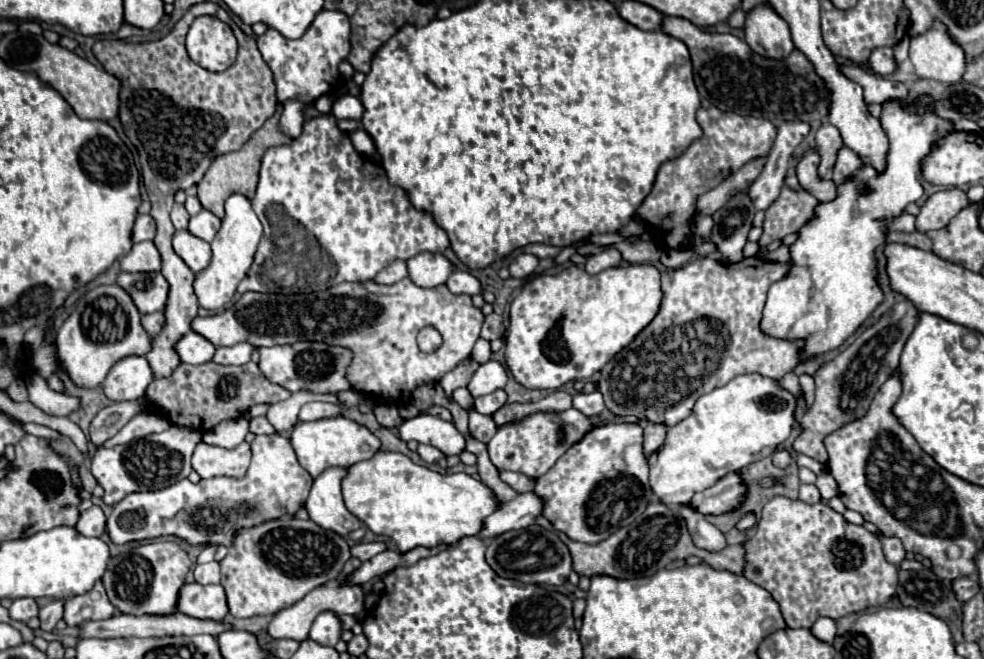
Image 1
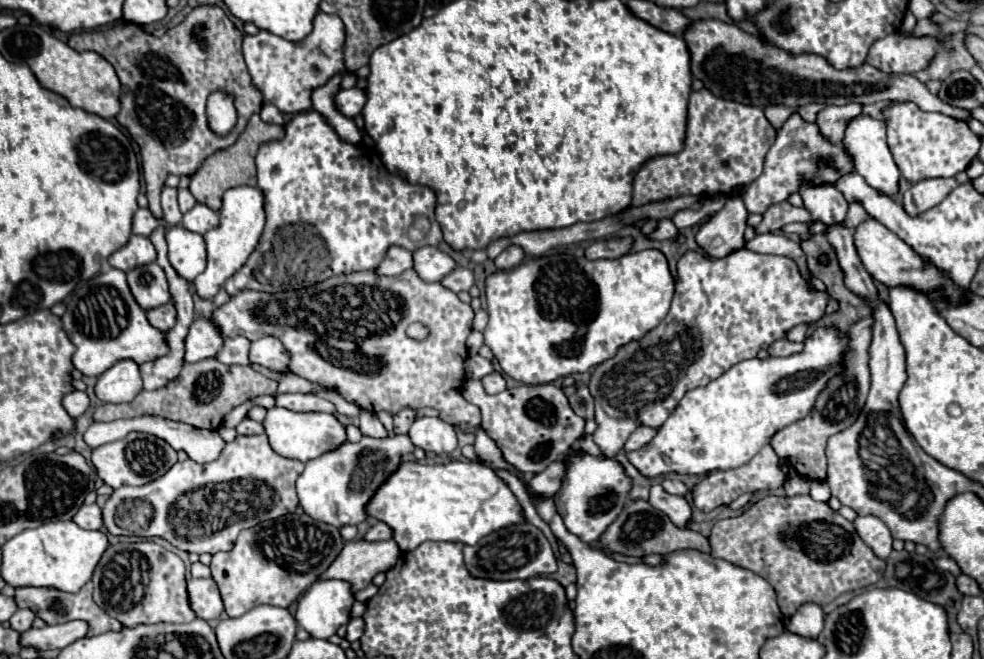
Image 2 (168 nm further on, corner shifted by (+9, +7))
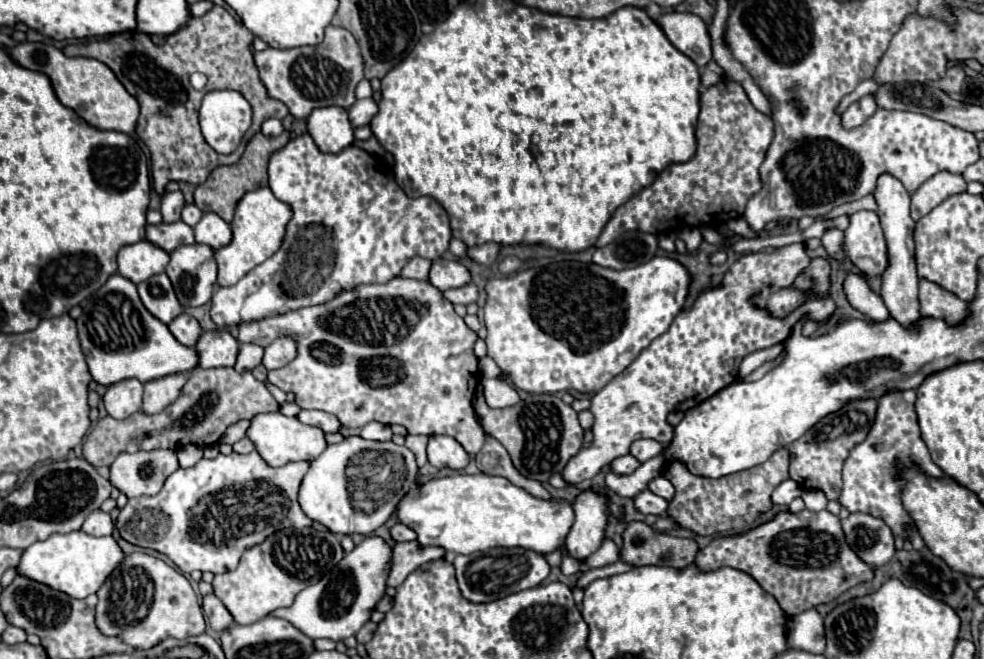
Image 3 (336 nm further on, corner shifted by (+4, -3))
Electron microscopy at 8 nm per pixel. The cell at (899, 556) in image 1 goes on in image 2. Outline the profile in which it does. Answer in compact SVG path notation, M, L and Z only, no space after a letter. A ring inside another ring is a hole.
M857 516L853 520L853 526L861 540L873 550L877 558L887 558L893 550L893 538L889 528L877 518L877 516Z

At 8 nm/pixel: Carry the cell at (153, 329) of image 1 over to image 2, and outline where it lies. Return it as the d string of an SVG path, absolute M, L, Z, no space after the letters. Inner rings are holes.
M169 302L169 304L163 304L161 308L149 310L149 312L147 312L147 318L149 318L149 322L151 322L155 328L167 332L169 328L173 328L173 324L175 324L175 320L177 320L177 310L175 310L175 306Z

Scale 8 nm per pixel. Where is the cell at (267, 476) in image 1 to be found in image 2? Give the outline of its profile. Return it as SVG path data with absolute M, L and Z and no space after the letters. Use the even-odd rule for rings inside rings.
M265 434L237 436L233 442L225 444L221 456L209 464L197 464L187 458L185 462L173 464L161 478L145 486L117 488L109 496L103 508L103 520L111 534L141 536L141 538L159 536L159 538L165 538L175 548L185 552L195 552L195 554L227 552L233 548L237 534L243 528L251 528L261 522L267 522L285 514L293 514L297 510L299 502L295 492L295 480L301 472L303 472L303 462L275 454Z

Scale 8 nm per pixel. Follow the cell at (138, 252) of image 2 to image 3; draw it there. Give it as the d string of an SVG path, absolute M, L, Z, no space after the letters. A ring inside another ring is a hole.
M140 240L136 244L124 246L118 252L118 272L124 278L138 284L154 274L164 272L168 260L170 260L168 252L164 252L162 248L158 248L146 240Z

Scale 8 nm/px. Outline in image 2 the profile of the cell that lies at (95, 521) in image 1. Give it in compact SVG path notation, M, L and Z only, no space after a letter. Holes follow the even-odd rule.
M83 504L79 508L79 512L73 516L73 522L85 530L99 530L99 528L103 528L101 508L97 504Z

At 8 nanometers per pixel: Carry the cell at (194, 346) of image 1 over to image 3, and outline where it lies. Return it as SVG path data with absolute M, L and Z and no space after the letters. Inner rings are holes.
M208 330L202 332L196 352L198 352L198 368L218 368L218 366L234 366L238 356L238 340L228 330Z

